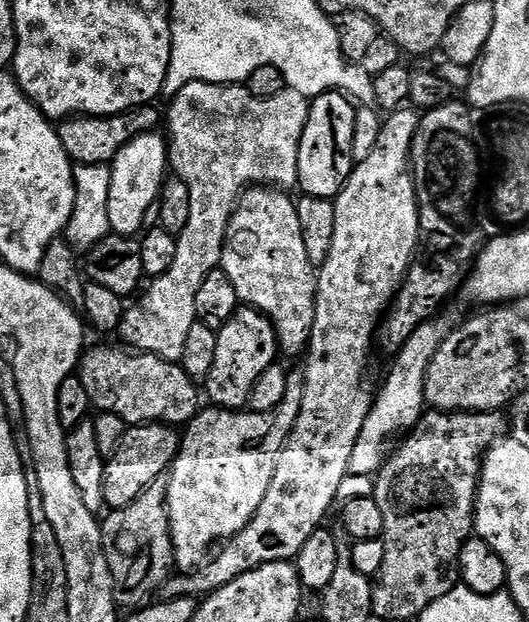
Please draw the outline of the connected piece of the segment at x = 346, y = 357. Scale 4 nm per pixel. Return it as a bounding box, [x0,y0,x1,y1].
[161,106,420,598]

